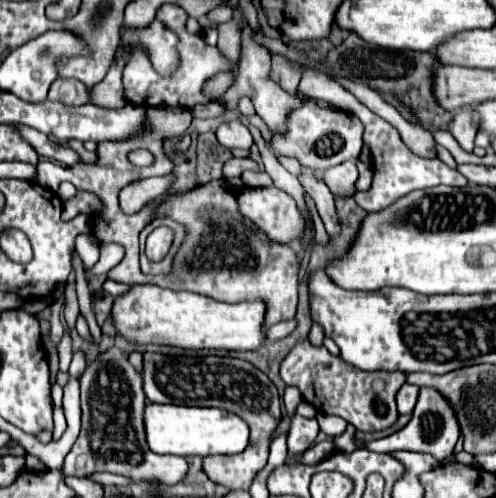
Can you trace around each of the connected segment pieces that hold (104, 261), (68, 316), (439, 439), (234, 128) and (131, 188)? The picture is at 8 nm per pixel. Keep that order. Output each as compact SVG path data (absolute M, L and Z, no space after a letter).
M105 243L101 245L101 259L99 263L93 267L93 273L95 275L107 275L109 269L113 269L125 255L125 249L121 249L119 245L115 243Z
M75 269L71 271L65 285L65 320L69 328L74 328L79 313L77 295L75 295Z
M421 387L419 401L415 405L415 411L411 415L411 421L397 433L371 441L371 451L375 453L395 453L395 451L417 451L417 453L429 453L437 461L443 461L445 457L453 455L453 447L459 439L459 425L455 419L453 409L445 401L443 395L439 395L435 389Z
M231 121L231 123L223 123L217 129L217 141L227 147L239 147L239 149L249 149L253 145L253 137L249 133L249 129L241 123L241 121Z
M165 175L165 177L151 177L151 179L143 179L143 181L135 181L135 183L127 185L119 195L121 209L125 211L125 215L137 213L149 199L165 193L167 187L171 185L171 181L173 181L173 177Z

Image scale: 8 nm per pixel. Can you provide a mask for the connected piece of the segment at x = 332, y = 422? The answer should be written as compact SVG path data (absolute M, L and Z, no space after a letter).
M317 415L315 417L319 423L319 429L327 435L327 437L337 437L347 429L347 423L339 417L331 417L331 415Z

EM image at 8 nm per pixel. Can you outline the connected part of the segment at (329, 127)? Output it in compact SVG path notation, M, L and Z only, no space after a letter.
M301 91L295 93L303 99L301 107L293 109L287 115L285 131L273 133L269 147L275 155L295 157L303 167L325 171L329 167L335 167L347 159L357 159L361 145L363 145L363 123L351 113L339 111L339 109L323 109L319 107L311 97L303 95Z

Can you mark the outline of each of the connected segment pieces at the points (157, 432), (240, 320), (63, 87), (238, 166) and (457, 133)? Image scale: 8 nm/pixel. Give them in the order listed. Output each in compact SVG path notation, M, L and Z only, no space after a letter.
M157 405L145 407L145 431L147 443L153 453L159 455L237 455L245 451L249 443L249 427L239 415L221 411L217 407L181 407L181 405Z
M133 285L129 293L113 303L117 333L131 343L173 345L183 349L227 349L255 351L267 341L265 301L223 303L191 291L159 289L155 285Z
M57 79L49 89L49 99L65 105L87 105L91 101L91 89L77 79Z
M229 159L225 165L223 165L223 179L225 181L229 181L229 179L233 179L233 177L239 177L245 169L253 169L253 171L257 171L259 169L259 165L253 161L253 159Z
M461 109L459 113L453 115L453 119L449 121L449 133L457 139L457 143L467 151L473 153L473 139L479 133L479 125L475 119L475 111L469 109Z

